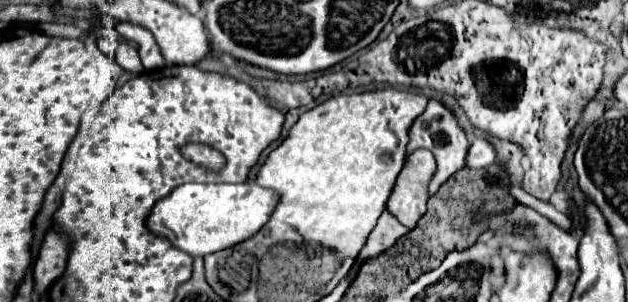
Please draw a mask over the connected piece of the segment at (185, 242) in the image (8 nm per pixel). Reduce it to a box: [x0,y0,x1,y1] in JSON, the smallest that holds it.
[148,181,280,257]

